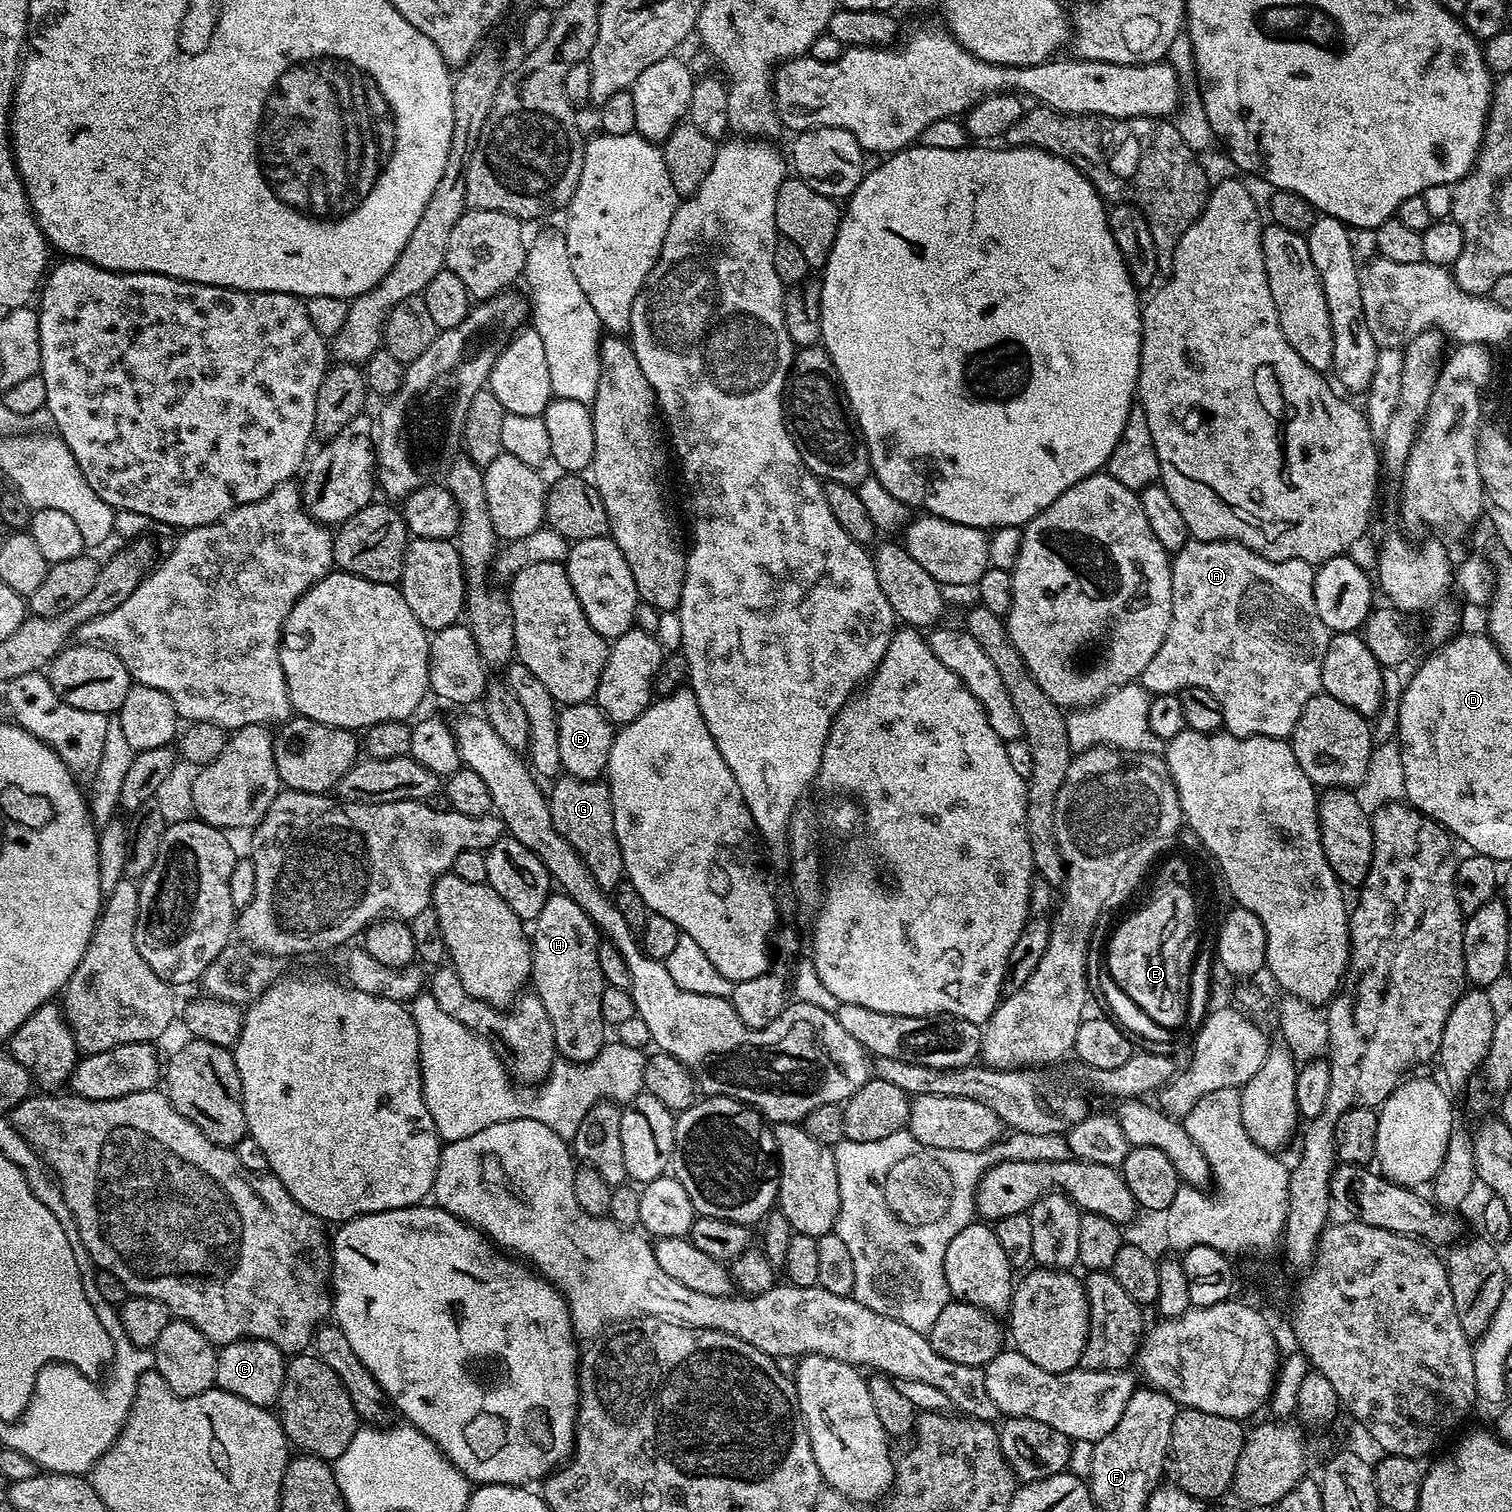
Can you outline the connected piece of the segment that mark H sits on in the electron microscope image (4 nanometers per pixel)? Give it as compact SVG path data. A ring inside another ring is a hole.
M552 894L549 895L546 906L542 906L542 910L538 913L534 921L534 927L530 932L530 943L532 945L532 974L530 977L530 984L533 988L535 995L539 996L542 1006L546 1006L546 1014L550 1014L550 1026L554 1026L554 1038L556 1039L556 1050L557 1053L563 1059L572 1061L573 1064L586 1064L589 1060L592 1060L598 1055L601 1048L606 1043L606 1037L604 1037L604 1031L606 1031L606 1025L602 1018L602 1010L600 1009L600 995L602 990L606 987L604 982L604 975L602 970L598 966L598 954L596 953L598 947L598 929L592 920L587 916L583 910L578 906L578 902L574 902L569 896L563 894Z

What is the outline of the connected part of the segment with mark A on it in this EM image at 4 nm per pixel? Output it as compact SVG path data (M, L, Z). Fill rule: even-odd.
M1189 539L1180 552L1171 557L1172 562L1172 621L1170 630L1150 666L1140 675L1139 683L1152 694L1178 694L1183 688L1202 686L1202 690L1210 690L1214 698L1218 698L1218 706L1222 706L1224 728L1232 736L1278 736L1291 737L1294 726L1310 698L1320 691L1322 682L1322 662L1326 658L1330 633L1328 627L1318 618L1318 606L1314 606L1314 578L1316 573L1313 565L1301 560L1268 560L1258 555L1245 544L1236 540L1193 540Z

